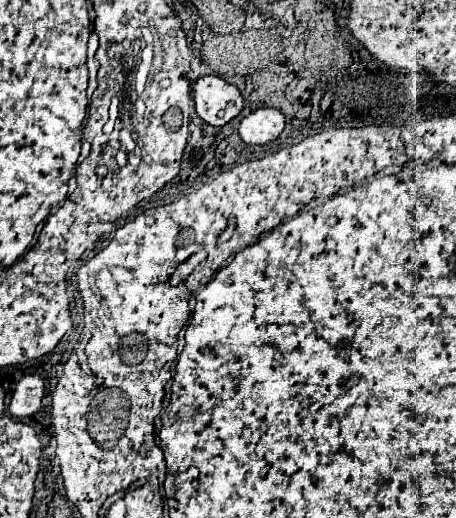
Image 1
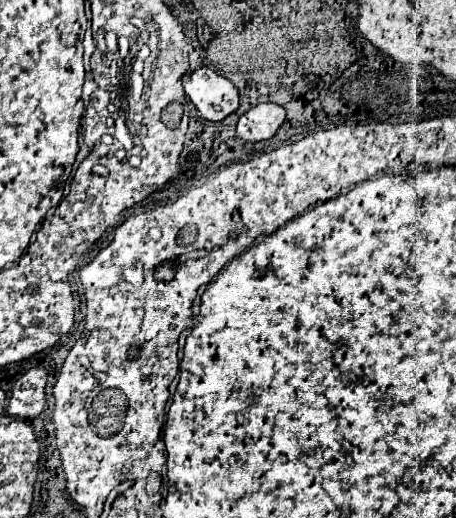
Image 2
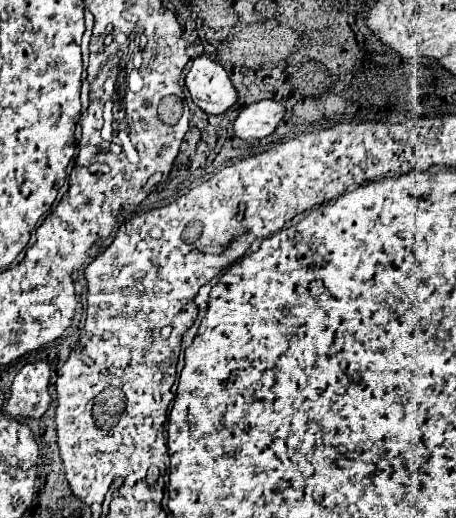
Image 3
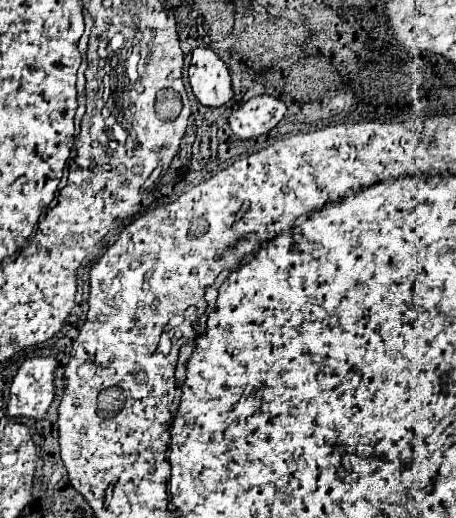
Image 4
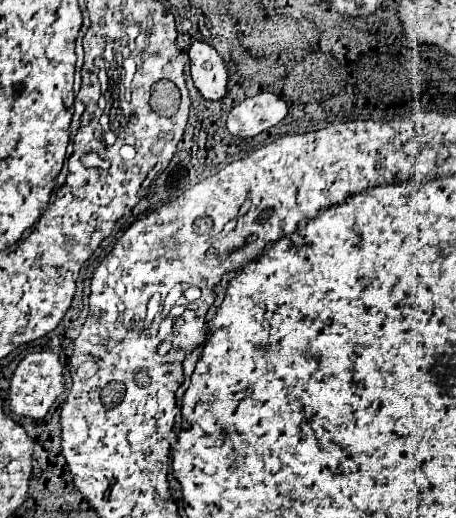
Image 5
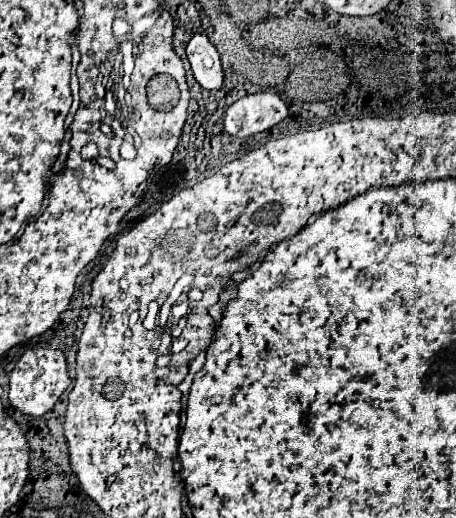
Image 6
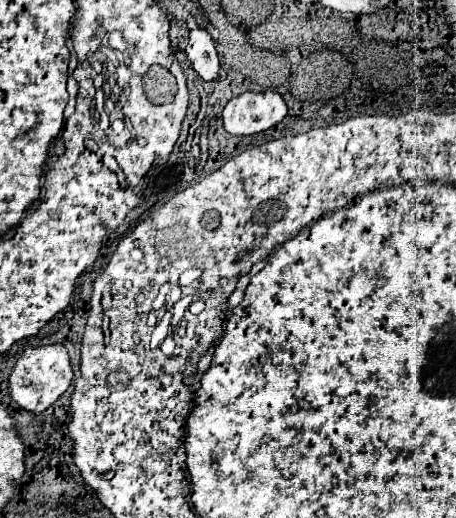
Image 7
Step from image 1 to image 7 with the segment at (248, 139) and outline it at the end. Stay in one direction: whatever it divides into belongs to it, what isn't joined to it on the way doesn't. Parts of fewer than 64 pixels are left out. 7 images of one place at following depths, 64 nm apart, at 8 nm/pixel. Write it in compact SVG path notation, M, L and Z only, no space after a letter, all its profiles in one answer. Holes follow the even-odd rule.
M244 92L224 108L224 130L232 136L252 136L284 120L288 108L278 92Z

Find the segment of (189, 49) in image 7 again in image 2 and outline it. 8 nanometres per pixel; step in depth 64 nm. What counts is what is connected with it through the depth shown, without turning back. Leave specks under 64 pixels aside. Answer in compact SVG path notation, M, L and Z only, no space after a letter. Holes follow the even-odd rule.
M198 68L184 76L184 90L200 116L210 122L222 122L240 104L236 86L210 68Z

